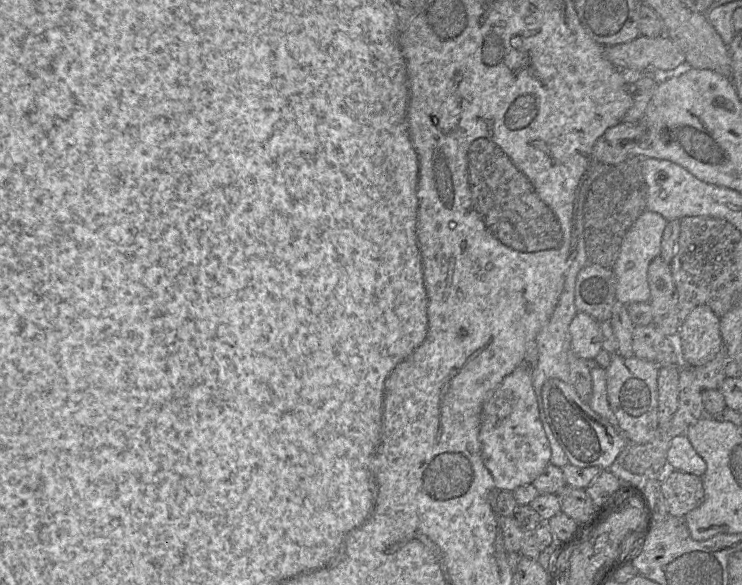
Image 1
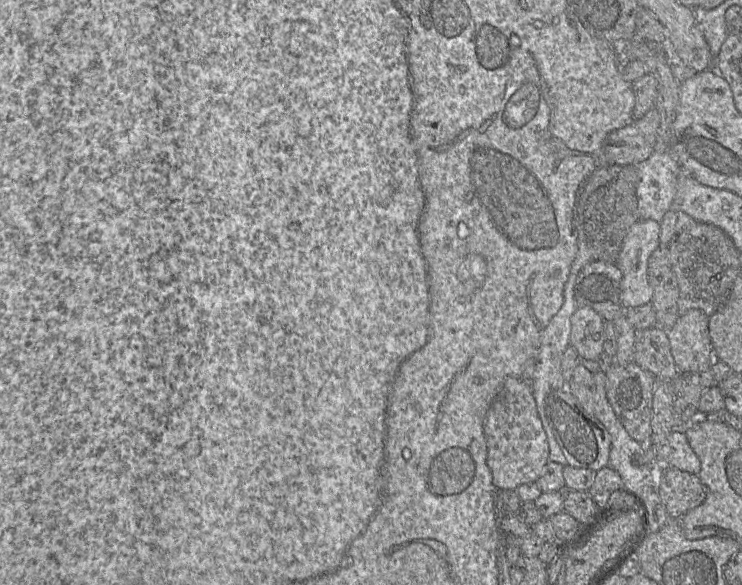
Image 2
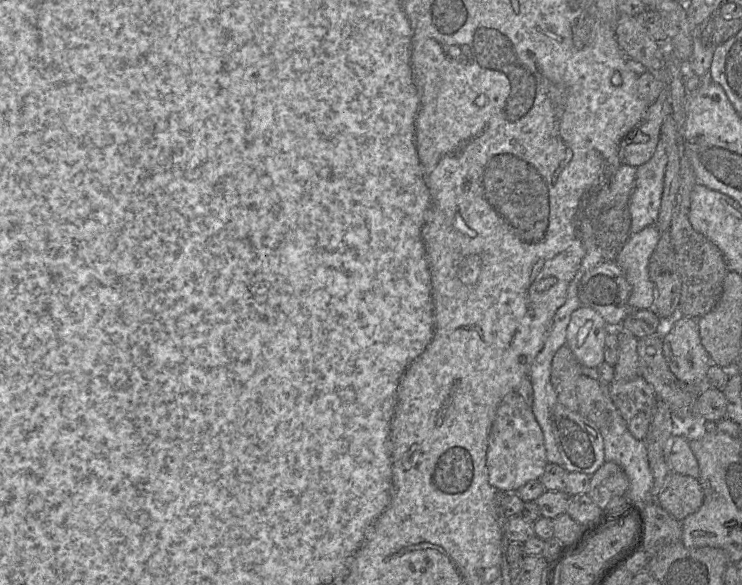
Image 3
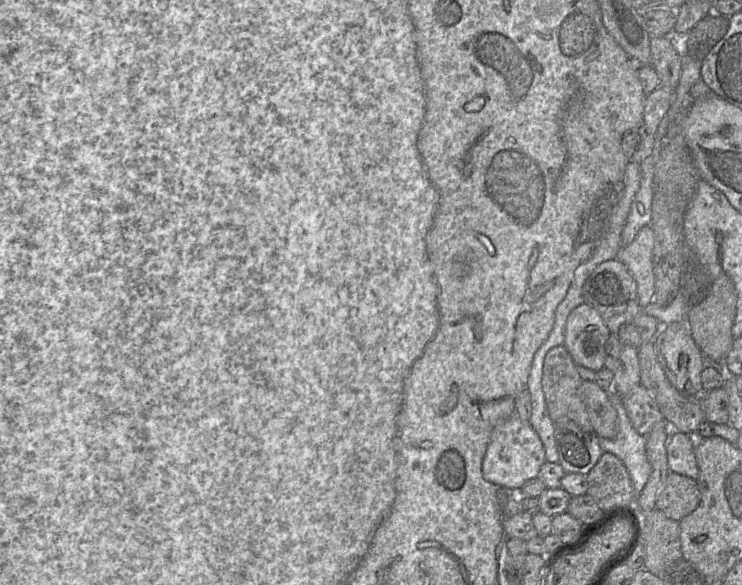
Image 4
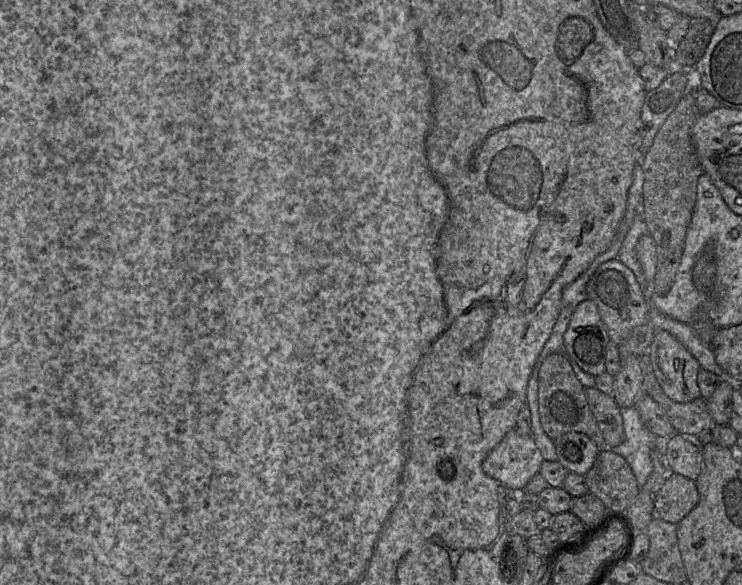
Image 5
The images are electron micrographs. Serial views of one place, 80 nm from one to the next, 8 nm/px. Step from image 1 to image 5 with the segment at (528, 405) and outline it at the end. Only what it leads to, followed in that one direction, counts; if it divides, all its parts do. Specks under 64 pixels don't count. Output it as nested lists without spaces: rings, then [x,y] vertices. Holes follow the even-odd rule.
[[[517,430],[508,432],[482,463],[484,473],[499,481],[508,490],[524,490],[530,479],[539,473],[543,457],[532,436],[522,436]]]

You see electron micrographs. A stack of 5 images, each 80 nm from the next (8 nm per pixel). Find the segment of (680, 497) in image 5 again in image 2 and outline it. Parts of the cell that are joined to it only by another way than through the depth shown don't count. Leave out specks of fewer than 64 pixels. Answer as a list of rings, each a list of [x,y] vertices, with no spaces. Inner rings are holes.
[[[674,467],[658,474],[658,494],[673,519],[681,519],[705,500],[705,487],[698,475]]]

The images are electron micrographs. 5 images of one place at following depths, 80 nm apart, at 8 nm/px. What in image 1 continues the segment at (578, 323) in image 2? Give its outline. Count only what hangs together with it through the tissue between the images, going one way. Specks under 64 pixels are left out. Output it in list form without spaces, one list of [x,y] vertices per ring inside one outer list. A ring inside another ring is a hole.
[[[577,312],[570,323],[569,331],[571,350],[583,360],[594,360],[603,348],[600,322],[587,313]]]

